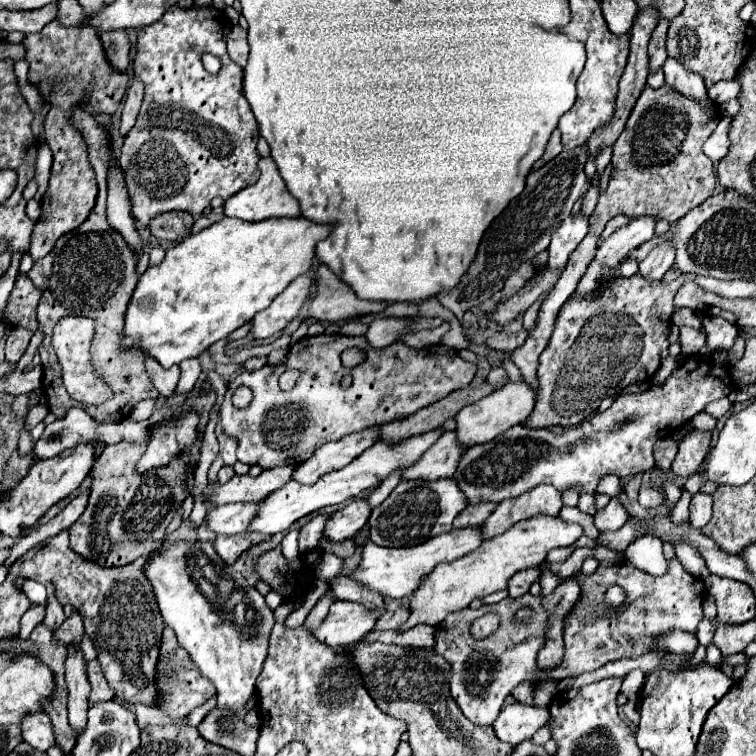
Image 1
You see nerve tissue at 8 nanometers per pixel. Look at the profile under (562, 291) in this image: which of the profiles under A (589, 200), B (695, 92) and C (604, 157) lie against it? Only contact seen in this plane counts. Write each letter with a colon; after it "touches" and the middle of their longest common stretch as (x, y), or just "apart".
A: touches (595, 204)
B: touches (682, 94)
C: touches (612, 154)

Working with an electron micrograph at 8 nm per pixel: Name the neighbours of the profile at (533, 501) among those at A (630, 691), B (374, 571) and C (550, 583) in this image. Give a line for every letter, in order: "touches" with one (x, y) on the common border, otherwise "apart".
A: apart
B: touches (481, 534)
C: apart

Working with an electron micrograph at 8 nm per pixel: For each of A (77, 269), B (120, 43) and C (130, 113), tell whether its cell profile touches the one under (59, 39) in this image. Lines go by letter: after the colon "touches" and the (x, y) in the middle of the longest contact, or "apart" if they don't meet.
A: touches (95, 198)
B: touches (105, 56)
C: touches (126, 91)

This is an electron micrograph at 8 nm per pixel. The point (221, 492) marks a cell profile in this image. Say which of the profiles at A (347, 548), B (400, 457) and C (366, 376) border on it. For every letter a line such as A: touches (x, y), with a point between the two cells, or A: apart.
A: apart
B: touches (275, 490)
C: touches (279, 465)

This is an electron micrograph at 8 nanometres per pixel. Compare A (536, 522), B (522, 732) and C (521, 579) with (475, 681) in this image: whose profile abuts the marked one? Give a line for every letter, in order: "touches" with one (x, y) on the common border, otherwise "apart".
A: touches (450, 613)
B: touches (497, 716)
C: touches (517, 597)

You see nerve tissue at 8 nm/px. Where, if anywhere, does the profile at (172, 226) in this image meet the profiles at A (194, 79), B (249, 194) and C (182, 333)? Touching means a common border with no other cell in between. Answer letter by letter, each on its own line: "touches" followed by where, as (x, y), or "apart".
A: touches (162, 213)
B: apart
C: touches (183, 238)

